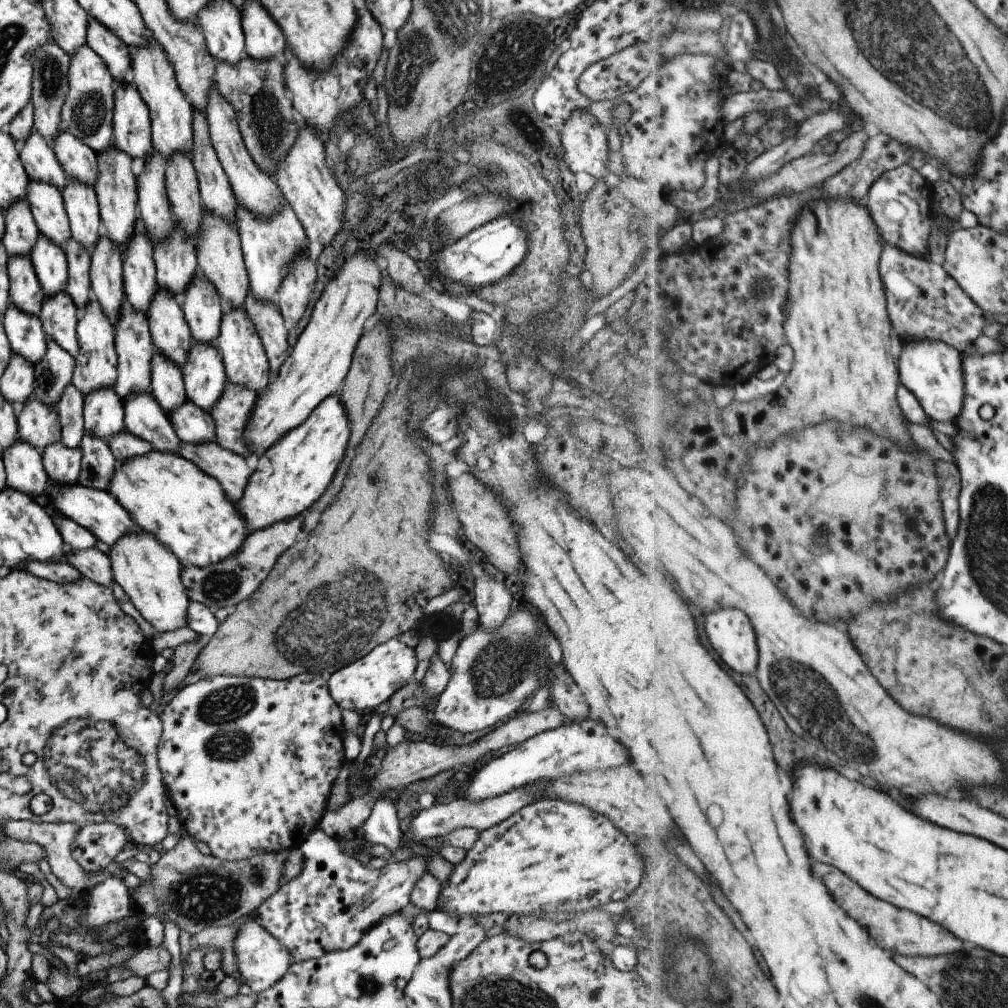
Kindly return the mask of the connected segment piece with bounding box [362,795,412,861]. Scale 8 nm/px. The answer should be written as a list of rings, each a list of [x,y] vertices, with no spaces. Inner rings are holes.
[[[381,795],[372,804],[369,816],[362,824],[363,839],[370,844],[382,844],[388,847],[397,861],[407,861],[411,851],[403,847],[403,833],[399,831],[399,822],[395,816],[395,805],[391,796]]]

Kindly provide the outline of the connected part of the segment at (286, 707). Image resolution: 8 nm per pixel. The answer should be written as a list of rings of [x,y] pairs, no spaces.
[[[299,673],[280,681],[261,677],[228,677],[225,675],[210,679],[187,680],[157,714],[162,724],[162,731],[157,743],[156,759],[166,790],[165,796],[176,812],[175,817],[180,828],[184,829],[191,838],[205,842],[211,855],[220,861],[240,861],[261,853],[288,852],[297,848],[309,833],[318,828],[319,820],[326,811],[333,780],[346,761],[343,756],[345,731],[340,708],[329,696],[326,681],[323,678],[309,673]]]

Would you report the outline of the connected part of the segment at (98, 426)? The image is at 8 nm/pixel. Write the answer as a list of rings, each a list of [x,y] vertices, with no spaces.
[[[113,387],[98,388],[87,393],[82,400],[85,433],[106,440],[124,429],[122,398]]]

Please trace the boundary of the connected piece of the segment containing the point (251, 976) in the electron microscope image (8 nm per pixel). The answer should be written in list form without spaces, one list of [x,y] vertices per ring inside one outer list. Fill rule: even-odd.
[[[252,917],[239,921],[232,949],[236,970],[240,973],[243,982],[256,995],[269,988],[282,974],[285,974],[287,967],[291,966],[289,953]]]

